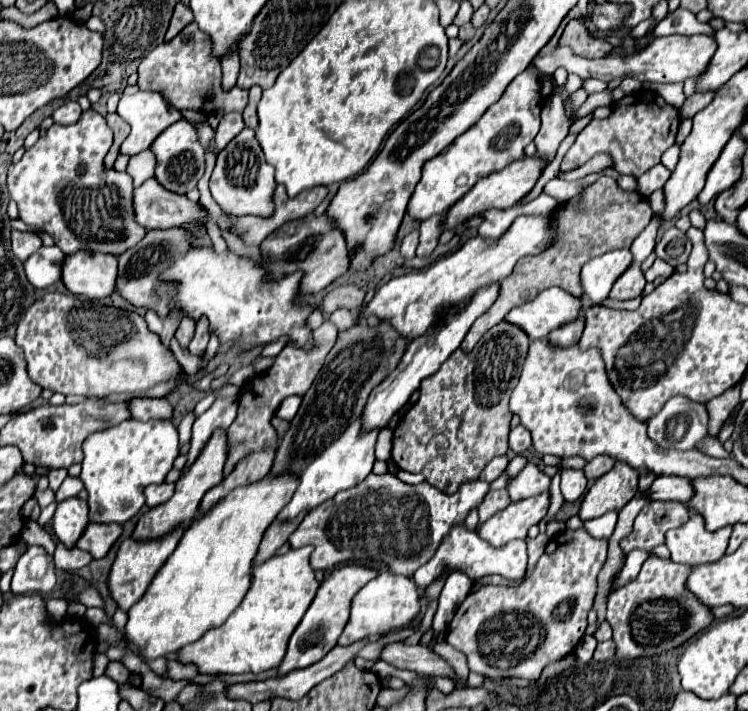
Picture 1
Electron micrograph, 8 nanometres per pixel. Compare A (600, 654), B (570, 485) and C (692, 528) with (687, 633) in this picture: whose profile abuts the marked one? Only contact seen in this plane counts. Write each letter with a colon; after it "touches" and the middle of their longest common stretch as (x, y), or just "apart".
A: touches (615, 647)
B: apart
C: touches (680, 562)

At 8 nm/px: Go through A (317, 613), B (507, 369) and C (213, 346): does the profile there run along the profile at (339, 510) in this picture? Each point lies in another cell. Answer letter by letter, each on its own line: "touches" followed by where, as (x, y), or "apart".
A: touches (344, 563)
B: touches (445, 492)
C: apart

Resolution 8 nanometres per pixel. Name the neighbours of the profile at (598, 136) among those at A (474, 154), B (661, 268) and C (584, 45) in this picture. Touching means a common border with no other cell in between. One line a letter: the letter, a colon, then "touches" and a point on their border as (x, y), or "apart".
A: apart
B: apart
C: apart

